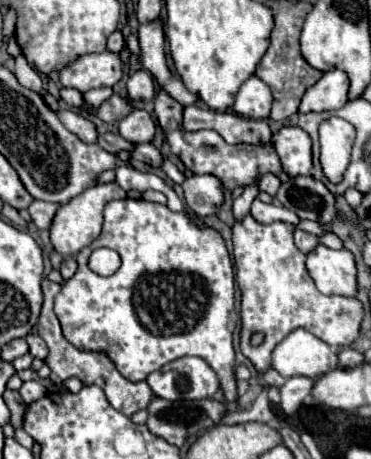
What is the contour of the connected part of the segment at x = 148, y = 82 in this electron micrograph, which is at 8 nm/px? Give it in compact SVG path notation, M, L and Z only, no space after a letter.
M142 68L128 78L128 96L138 104L150 102L154 98L154 80L148 70Z

